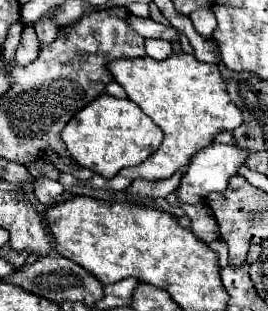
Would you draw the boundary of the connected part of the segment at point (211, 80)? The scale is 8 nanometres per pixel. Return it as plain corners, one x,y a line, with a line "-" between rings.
173,52
171,58
163,62
153,60
149,56
135,60
115,60
109,64
109,72
115,80
125,88
129,100
133,100
143,112
151,116
155,124
163,130
165,138
157,154
153,154
147,162
121,170
115,178
103,178
95,174
91,180
77,180
71,174
61,174
59,182
69,186
87,186
87,188
107,188
107,190
125,190
135,178
143,178
149,182
157,182
169,178
179,168
189,166
191,158
209,146
219,132
233,132
241,126
241,110
231,102
223,76
217,64
205,64
195,60
193,54

